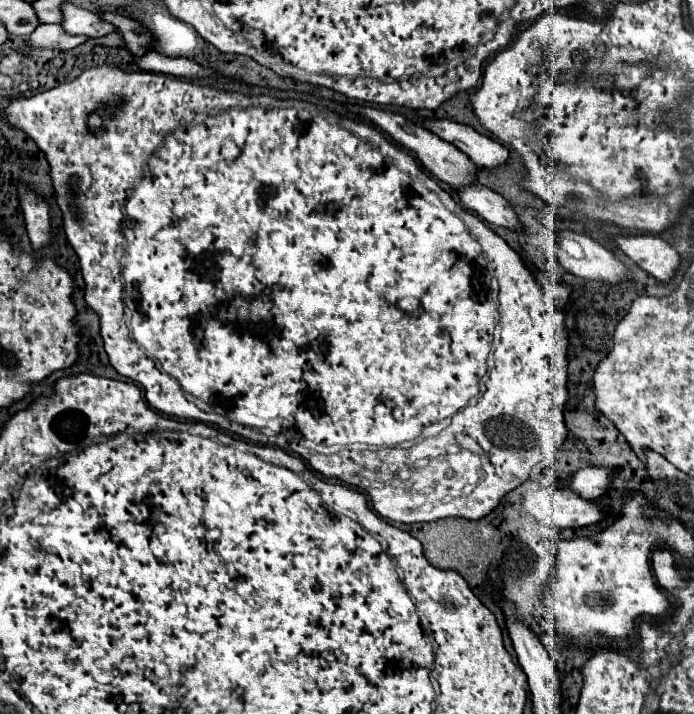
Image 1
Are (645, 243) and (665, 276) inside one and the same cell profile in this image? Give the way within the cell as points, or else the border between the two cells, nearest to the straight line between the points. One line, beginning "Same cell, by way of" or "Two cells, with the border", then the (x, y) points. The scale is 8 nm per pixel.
Same cell, by way of (652, 260)

